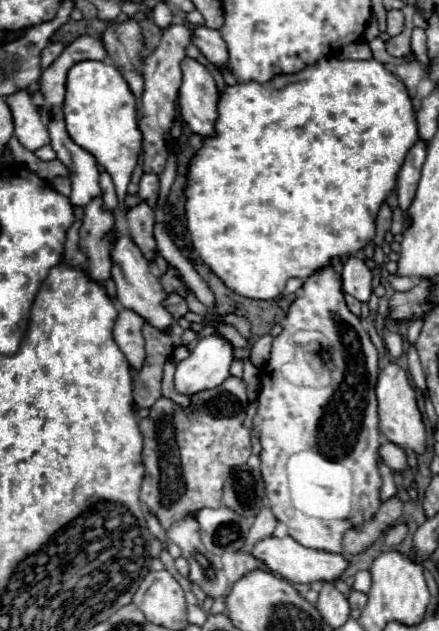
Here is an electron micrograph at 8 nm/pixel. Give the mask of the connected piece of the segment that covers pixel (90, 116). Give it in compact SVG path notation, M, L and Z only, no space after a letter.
M105 61L75 63L67 73L65 87L67 93L63 103L63 117L67 123L67 133L79 147L89 151L95 161L111 175L117 187L119 207L125 209L123 199L127 195L127 185L141 151L141 131L137 127L137 99L123 79L121 71L115 65L107 65Z

